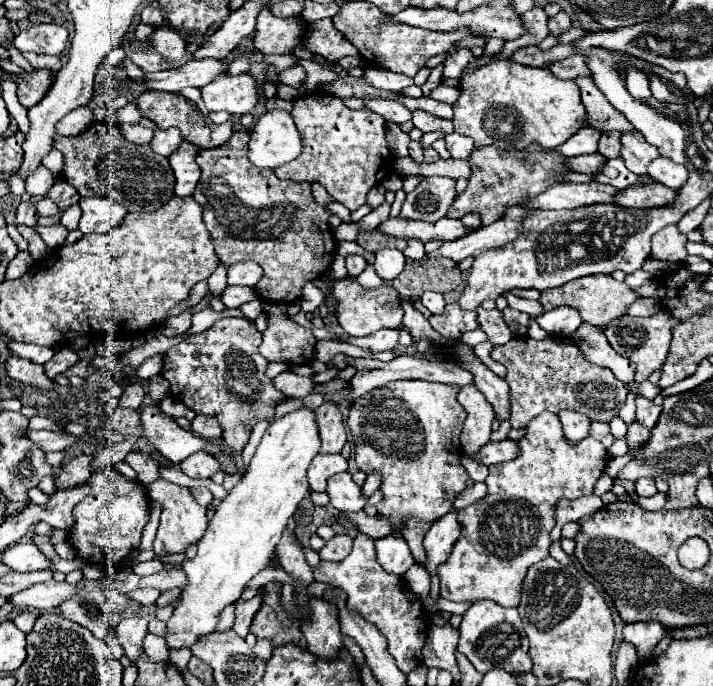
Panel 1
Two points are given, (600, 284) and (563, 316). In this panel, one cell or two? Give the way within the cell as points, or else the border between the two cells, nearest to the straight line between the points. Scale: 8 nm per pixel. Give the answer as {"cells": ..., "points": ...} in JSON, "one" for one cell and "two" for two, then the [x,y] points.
{"cells":"two","points":[[543,312],[552,311],[552,309],[557,309],[561,306],[573,307],[578,310],[583,322]]}

